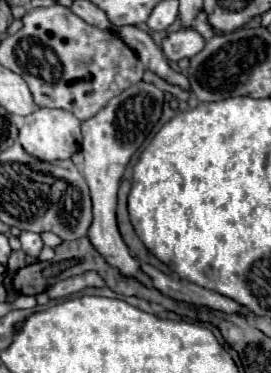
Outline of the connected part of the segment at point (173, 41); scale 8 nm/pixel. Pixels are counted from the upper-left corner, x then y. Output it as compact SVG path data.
M188 28L188 30L178 30L166 36L162 42L162 50L168 60L178 62L180 58L196 56L204 48L204 44L206 40L200 36L200 32L196 32L194 28Z

